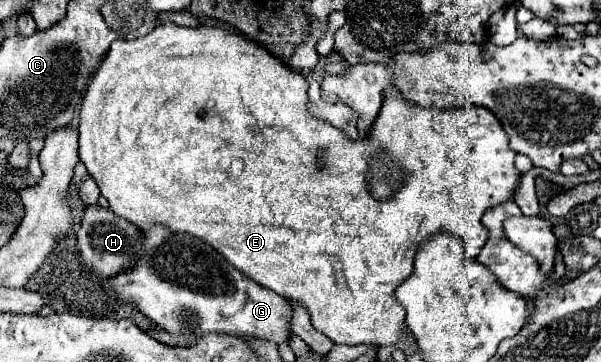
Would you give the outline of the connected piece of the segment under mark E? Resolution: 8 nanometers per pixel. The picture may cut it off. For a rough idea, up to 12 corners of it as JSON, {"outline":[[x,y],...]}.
{"outline":[[239,33],[111,43],[79,157],[333,343],[521,173],[485,107],[365,139]]}

